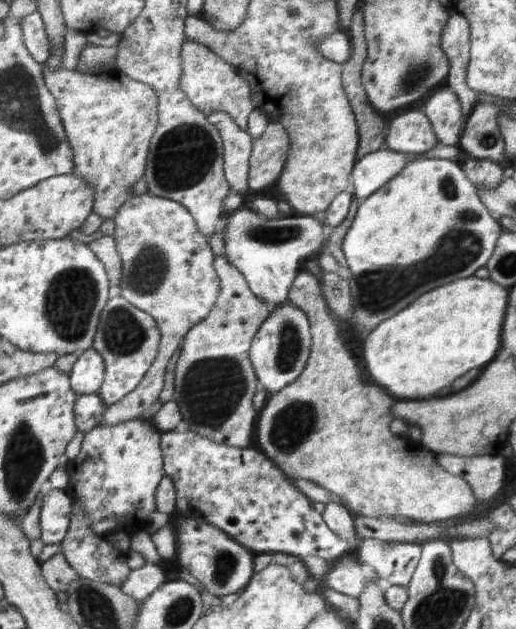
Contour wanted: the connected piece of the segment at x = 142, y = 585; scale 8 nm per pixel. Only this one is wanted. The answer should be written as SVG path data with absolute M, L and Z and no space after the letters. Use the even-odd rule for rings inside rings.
M158 556L158 566L146 562L142 568L130 571L126 580L119 586L121 591L132 596L138 604L142 603L152 591L166 583L166 573L162 566L162 557Z

